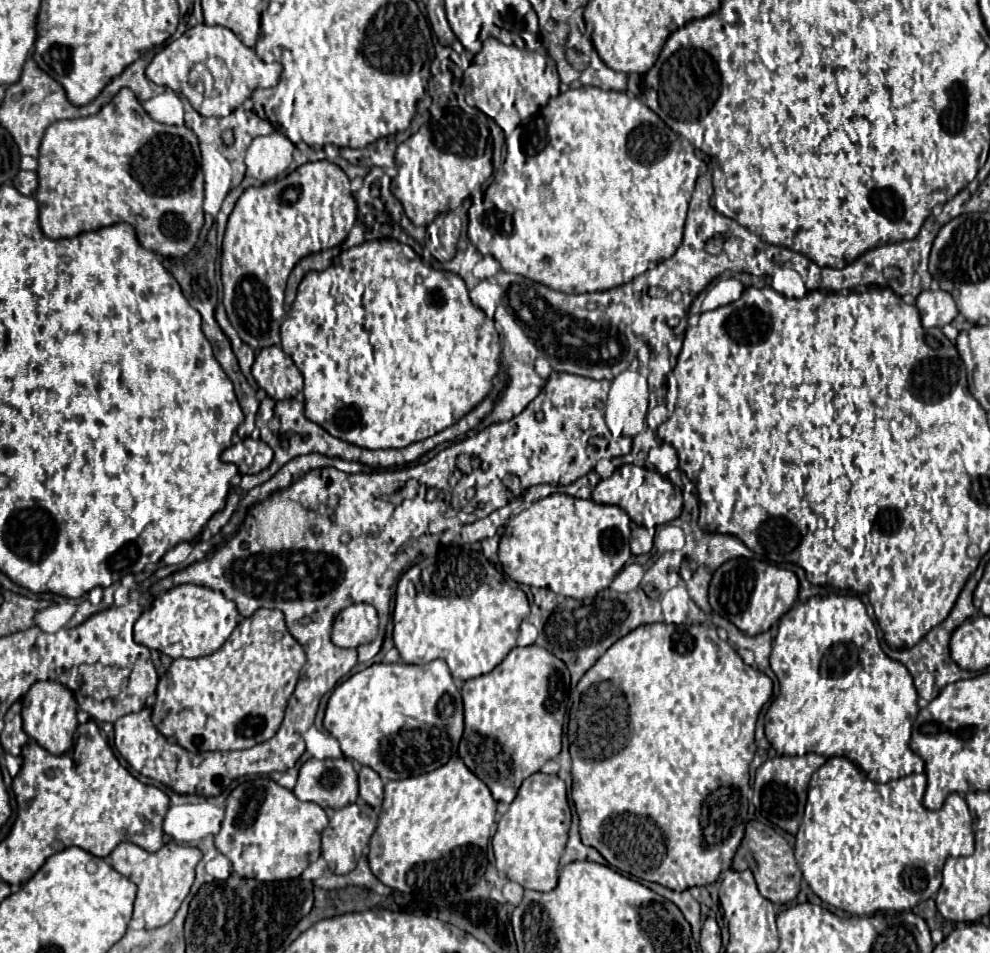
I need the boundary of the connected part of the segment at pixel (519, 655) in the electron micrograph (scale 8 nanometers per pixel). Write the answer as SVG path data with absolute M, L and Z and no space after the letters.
M538 645L528 647L514 647L506 659L494 667L490 673L468 679L462 687L464 699L464 717L466 729L460 741L458 755L466 763L466 767L476 773L492 791L496 801L512 803L522 781L532 773L540 771L540 767L560 753L560 739L562 739L562 725L566 715L570 695L570 673L556 655L546 651Z

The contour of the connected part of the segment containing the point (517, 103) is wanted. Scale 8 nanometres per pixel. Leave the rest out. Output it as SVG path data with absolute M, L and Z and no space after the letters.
M496 39L484 41L482 51L464 71L462 83L467 104L494 119L504 129L505 135L512 133L519 125L524 125L546 106L550 98L560 93L556 64L544 50L520 51L516 47L506 47Z

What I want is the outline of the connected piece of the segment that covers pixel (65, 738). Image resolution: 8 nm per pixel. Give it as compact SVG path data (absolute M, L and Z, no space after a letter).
M38 681L22 699L24 731L28 733L30 739L38 741L52 755L62 755L72 747L72 737L78 727L76 713L78 703L74 699L74 693L56 681Z

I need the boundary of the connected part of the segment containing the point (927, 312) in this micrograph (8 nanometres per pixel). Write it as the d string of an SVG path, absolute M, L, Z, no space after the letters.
M938 289L938 291L922 291L916 297L916 307L922 317L922 325L926 329L930 327L944 327L954 321L958 315L956 303L950 293Z

